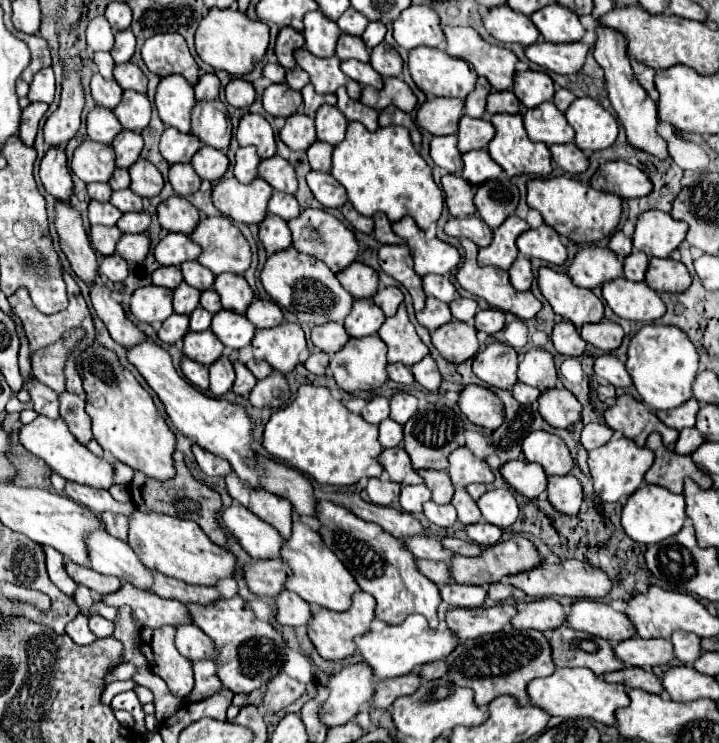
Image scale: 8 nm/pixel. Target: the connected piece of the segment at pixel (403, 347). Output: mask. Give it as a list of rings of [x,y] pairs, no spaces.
[[[400,304],[398,312],[392,318],[386,318],[382,328],[378,330],[378,336],[388,346],[388,362],[390,364],[402,362],[404,366],[410,368],[412,364],[420,362],[428,354],[428,348],[418,338],[404,304]]]

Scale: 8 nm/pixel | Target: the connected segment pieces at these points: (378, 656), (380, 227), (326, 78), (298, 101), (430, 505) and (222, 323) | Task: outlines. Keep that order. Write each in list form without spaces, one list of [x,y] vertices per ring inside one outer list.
[[[410,614],[398,626],[388,626],[382,632],[368,632],[366,636],[360,636],[356,644],[358,654],[372,666],[374,676],[378,680],[384,680],[410,674],[414,668],[446,658],[458,646],[458,636],[452,630],[432,630],[422,614]]]
[[[374,214],[372,218],[374,218],[374,222],[376,222],[376,226],[374,226],[374,238],[376,238],[380,244],[404,244],[402,238],[394,236],[392,224],[390,224],[390,220],[386,220],[386,216]]]
[[[300,48],[298,52],[294,52],[294,58],[296,58],[298,66],[310,74],[310,82],[316,88],[318,94],[336,92],[338,86],[346,86],[348,88],[348,96],[352,100],[360,98],[362,86],[358,82],[350,80],[340,70],[340,60],[336,56],[332,56],[332,58],[318,58],[318,56],[312,56],[306,48]]]
[[[284,82],[282,84],[272,84],[264,90],[262,96],[264,102],[264,110],[272,116],[292,116],[298,112],[298,108],[302,106],[302,94],[288,88]]]
[[[430,500],[430,502],[424,504],[424,516],[432,524],[442,526],[442,528],[448,528],[448,526],[452,526],[456,522],[456,508],[452,504],[440,506],[440,504],[436,504],[436,502]]]
[[[220,310],[212,318],[212,332],[218,336],[218,340],[226,348],[240,350],[240,348],[244,348],[252,342],[254,334],[256,334],[256,328],[242,314],[230,312],[230,310]]]

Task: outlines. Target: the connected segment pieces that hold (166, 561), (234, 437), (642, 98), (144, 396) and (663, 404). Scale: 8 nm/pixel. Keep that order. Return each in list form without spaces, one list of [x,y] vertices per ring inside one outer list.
[[[134,510],[132,516],[128,516],[128,522],[128,544],[138,552],[148,568],[192,586],[214,586],[222,578],[234,578],[236,556],[226,548],[216,546],[194,520]]]
[[[144,340],[144,342],[128,348],[126,358],[144,376],[148,386],[158,394],[158,398],[166,406],[166,414],[170,416],[172,424],[186,438],[190,438],[194,444],[206,448],[208,452],[226,458],[230,462],[230,466],[232,466],[232,470],[240,476],[240,480],[248,482],[252,488],[262,488],[260,482],[258,482],[258,472],[244,464],[244,460],[254,458],[256,452],[250,448],[252,420],[248,418],[248,414],[246,414],[246,410],[242,406],[230,404],[230,402],[222,400],[222,398],[210,398],[210,396],[202,394],[200,390],[196,390],[192,384],[186,382],[186,378],[182,378],[176,372],[170,354],[162,346],[150,342],[150,340]]]
[[[598,24],[596,26],[596,36],[598,36],[598,40],[594,44],[592,56],[606,72],[606,90],[608,90],[612,108],[616,110],[616,114],[618,114],[624,130],[626,130],[628,142],[632,146],[656,156],[656,158],[666,158],[668,156],[666,142],[656,132],[656,122],[658,122],[656,104],[650,100],[650,96],[646,94],[646,90],[640,86],[640,82],[636,80],[636,76],[632,72],[632,66],[630,66],[630,60],[628,60],[628,54],[626,54],[626,38],[624,38],[624,34],[614,30],[614,28]]]
[[[94,344],[80,354],[78,372],[88,394],[86,412],[92,418],[92,432],[104,452],[150,478],[170,480],[176,474],[172,460],[176,450],[174,432],[168,428],[166,420],[158,416],[152,396],[140,386],[132,372],[118,362],[112,350],[102,348],[100,344]]]
[[[648,324],[630,340],[626,368],[644,404],[656,410],[672,410],[692,398],[692,382],[698,374],[698,352],[680,328]]]

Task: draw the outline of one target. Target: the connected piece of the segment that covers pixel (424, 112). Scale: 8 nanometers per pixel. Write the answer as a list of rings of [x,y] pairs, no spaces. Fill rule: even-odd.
[[[430,98],[418,110],[418,126],[432,136],[448,136],[458,132],[464,102],[458,98]]]

